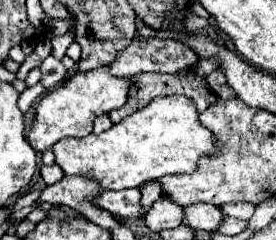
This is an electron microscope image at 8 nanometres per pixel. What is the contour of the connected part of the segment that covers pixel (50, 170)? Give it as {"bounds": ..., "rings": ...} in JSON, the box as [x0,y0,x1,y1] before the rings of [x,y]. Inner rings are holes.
{"bounds":[40,163,60,185],"rings":[[[56,163],[54,165],[42,165],[40,175],[42,175],[46,185],[54,185],[54,183],[60,181],[60,167]]]}

